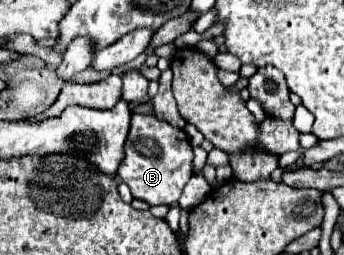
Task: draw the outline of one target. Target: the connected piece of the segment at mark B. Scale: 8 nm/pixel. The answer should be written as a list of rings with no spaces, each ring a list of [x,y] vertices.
[[[132,115],[132,125],[126,141],[124,165],[118,169],[118,179],[124,181],[136,199],[148,205],[174,205],[178,203],[184,185],[194,175],[194,151],[182,129],[154,117]]]

